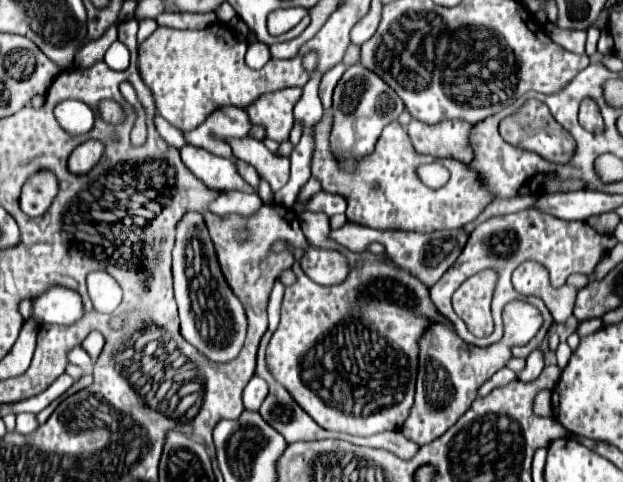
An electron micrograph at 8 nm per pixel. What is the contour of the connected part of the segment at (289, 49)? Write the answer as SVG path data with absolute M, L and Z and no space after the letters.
M293 39L293 41L287 41L287 43L281 43L281 45L271 45L271 57L277 57L277 59L291 59L301 47L301 39Z

